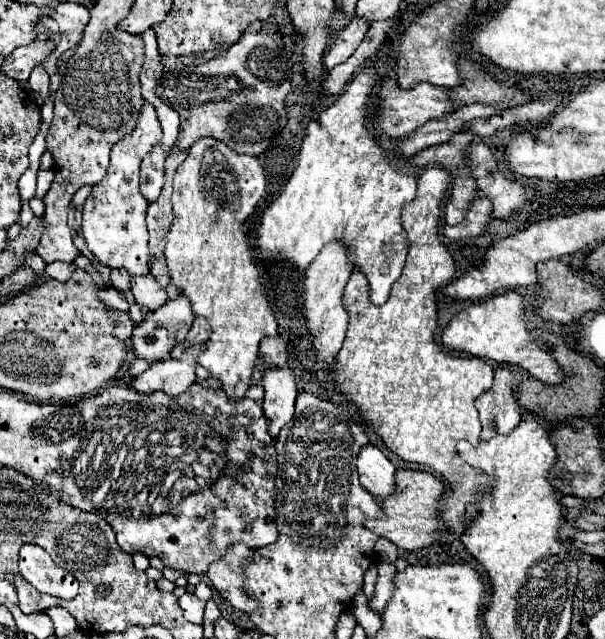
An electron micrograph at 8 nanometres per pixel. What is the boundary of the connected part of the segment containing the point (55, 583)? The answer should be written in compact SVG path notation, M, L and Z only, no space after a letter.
M22 545L20 549L20 573L40 593L72 599L78 595L76 577L58 567L52 557L36 545Z

